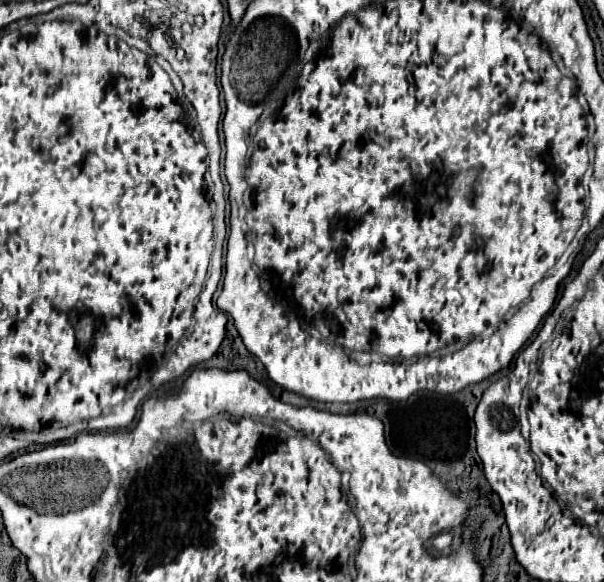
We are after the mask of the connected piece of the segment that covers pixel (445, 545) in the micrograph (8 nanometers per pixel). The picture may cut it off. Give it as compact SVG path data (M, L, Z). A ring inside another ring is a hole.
M441 532L441 534L433 536L431 546L437 548L437 550L451 550L453 548L453 542L455 542L455 538L453 538L451 532Z

